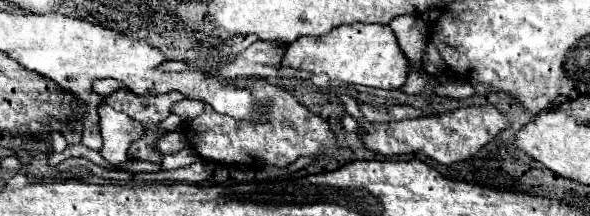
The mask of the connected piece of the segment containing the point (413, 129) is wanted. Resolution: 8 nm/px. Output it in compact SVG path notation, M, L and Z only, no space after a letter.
M470 106L470 108L458 108L452 112L444 112L440 116L422 116L414 120L400 120L400 122L388 122L388 124L368 124L362 122L362 128L366 132L364 144L370 150L376 150L384 156L396 156L396 154L412 154L420 152L438 164L454 164L458 160L474 156L484 144L488 144L498 132L502 132L508 126L508 118L492 108L492 106Z

